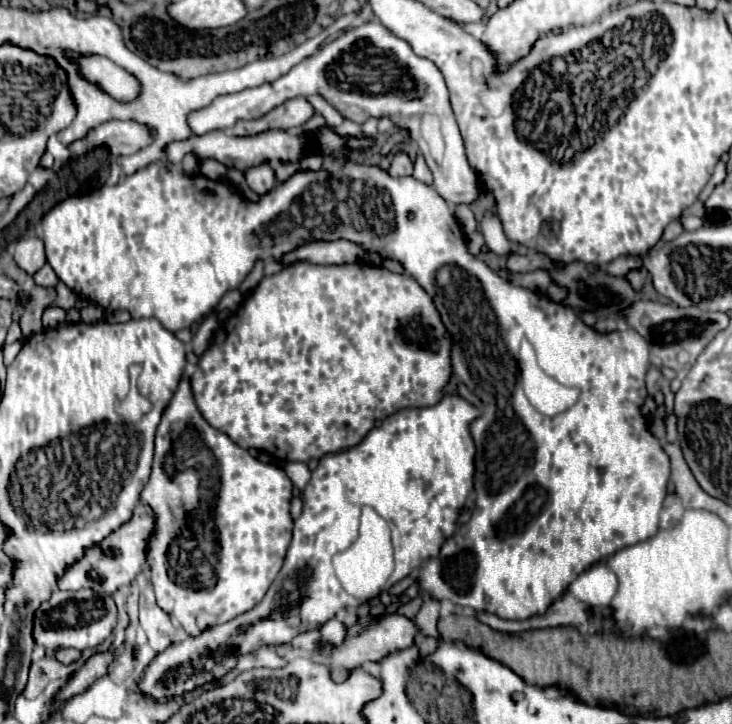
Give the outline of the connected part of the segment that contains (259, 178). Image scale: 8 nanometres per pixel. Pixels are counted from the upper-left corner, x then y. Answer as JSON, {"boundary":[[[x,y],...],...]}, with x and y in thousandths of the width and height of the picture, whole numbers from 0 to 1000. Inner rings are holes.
{"boundary":[[[358,224],[355,229],[342,229],[336,238],[336,251],[339,257],[350,265],[350,268],[363,268],[366,262],[372,262],[372,257],[377,254],[377,243],[374,235],[369,229],[369,224]]]}

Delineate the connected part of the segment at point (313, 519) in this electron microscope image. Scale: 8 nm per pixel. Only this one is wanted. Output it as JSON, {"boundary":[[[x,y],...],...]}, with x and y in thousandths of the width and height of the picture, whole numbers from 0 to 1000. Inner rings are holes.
{"boundary":[[[607,544],[604,552],[601,552],[598,558],[593,558],[593,561],[579,561],[579,564],[552,564],[552,566],[546,566],[546,569],[541,569],[541,572],[533,572],[530,577],[522,580],[519,588],[511,588],[511,591],[495,605],[492,613],[486,613],[486,616],[481,616],[481,619],[473,619],[473,622],[467,622],[467,624],[459,624],[459,627],[445,627],[443,633],[437,633],[434,646],[426,652],[426,660],[423,660],[423,666],[421,666],[421,671],[418,671],[418,677],[415,677],[415,682],[413,682],[415,704],[413,704],[413,713],[402,721],[402,738],[399,738],[399,749],[396,749],[396,754],[393,754],[385,787],[380,793],[380,798],[374,801],[372,812],[363,818],[361,829],[358,829],[352,837],[347,837],[342,845],[328,848],[325,854],[320,854],[320,856],[314,856],[314,859],[309,859],[309,862],[290,865],[290,867],[279,870],[273,878],[268,878],[268,881],[257,878],[257,881],[251,881],[249,887],[243,887],[243,890],[232,892],[230,898],[224,898],[219,906],[213,906],[213,909],[202,917],[202,923],[199,923],[199,928],[197,928],[197,936],[191,939],[189,950],[191,950],[194,956],[199,956],[199,959],[216,964],[216,967],[230,967],[230,964],[235,964],[235,961],[240,961],[240,959],[251,959],[251,956],[257,956],[257,953],[265,953],[268,948],[276,948],[276,945],[290,942],[290,939],[295,939],[295,936],[303,936],[314,923],[322,920],[328,903],[336,903],[336,901],[342,901],[342,898],[350,898],[355,890],[369,890],[369,887],[388,890],[388,887],[396,887],[404,876],[410,876],[410,873],[415,873],[415,870],[437,867],[445,856],[456,854],[462,843],[481,837],[482,840],[488,840],[497,831],[503,831],[504,829],[495,829],[495,826],[486,826],[486,823],[470,818],[467,809],[464,809],[464,804],[462,804],[462,798],[456,796],[456,785],[454,785],[454,768],[462,765],[462,762],[470,762],[473,757],[478,757],[481,749],[486,749],[486,743],[489,743],[492,704],[495,704],[495,699],[508,699],[508,702],[511,702],[511,704],[514,704],[514,707],[516,707],[530,724],[533,724],[533,729],[536,729],[536,751],[538,751],[538,773],[541,773],[541,785],[538,785],[536,798],[530,798],[530,804],[527,804],[525,812],[519,815],[519,820],[530,816],[536,811],[536,807],[541,807],[544,801],[549,801],[549,798],[555,798],[557,793],[563,793],[563,787],[571,787],[585,771],[593,771],[593,768],[601,762],[601,754],[604,754],[604,751],[620,738],[623,715],[626,715],[626,710],[628,710],[628,704],[631,704],[631,699],[634,699],[639,682],[642,682],[645,674],[648,674],[648,669],[645,669],[645,657],[648,657],[648,624],[650,624],[650,619],[648,619],[648,610],[645,610],[645,602],[642,602],[639,588],[642,588],[642,583],[645,583],[648,577],[653,577],[653,575],[656,575],[656,566],[653,566],[648,558],[642,558],[639,552],[634,552],[634,550],[623,547],[623,544]],[[393,796],[404,796],[404,798],[410,801],[410,804],[407,804],[407,826],[402,829],[402,834],[396,834],[393,829],[388,829],[388,801],[391,801]]]}

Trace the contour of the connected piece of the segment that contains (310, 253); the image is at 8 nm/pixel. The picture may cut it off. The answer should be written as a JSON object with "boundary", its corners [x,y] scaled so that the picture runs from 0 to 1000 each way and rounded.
{"boundary":[[[456,331],[456,334],[421,334],[410,345],[391,351],[383,356],[388,365],[399,365],[404,359],[418,359],[423,365],[484,365],[497,356],[492,340],[475,331]]]}

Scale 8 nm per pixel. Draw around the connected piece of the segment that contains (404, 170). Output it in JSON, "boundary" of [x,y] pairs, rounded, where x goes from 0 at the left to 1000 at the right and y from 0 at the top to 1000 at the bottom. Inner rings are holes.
{"boundary":[[[541,210],[538,221],[536,221],[536,229],[530,235],[536,243],[563,243],[566,238],[566,227],[563,221],[557,218],[555,210]]]}

